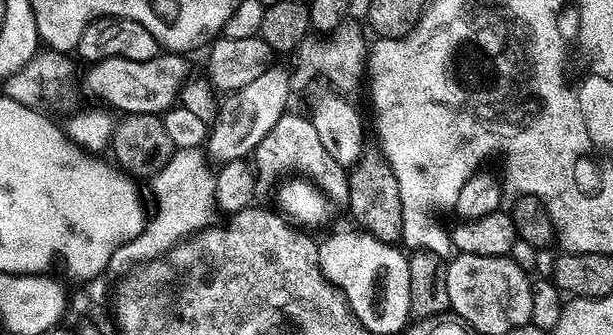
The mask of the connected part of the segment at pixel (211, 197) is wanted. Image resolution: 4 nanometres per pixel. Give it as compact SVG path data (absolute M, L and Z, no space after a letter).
M204 147L176 149L169 162L152 177L157 210L146 221L143 232L129 245L129 251L136 256L134 259L142 262L154 258L182 238L208 227L214 221L213 212L217 206L216 180L216 171Z

